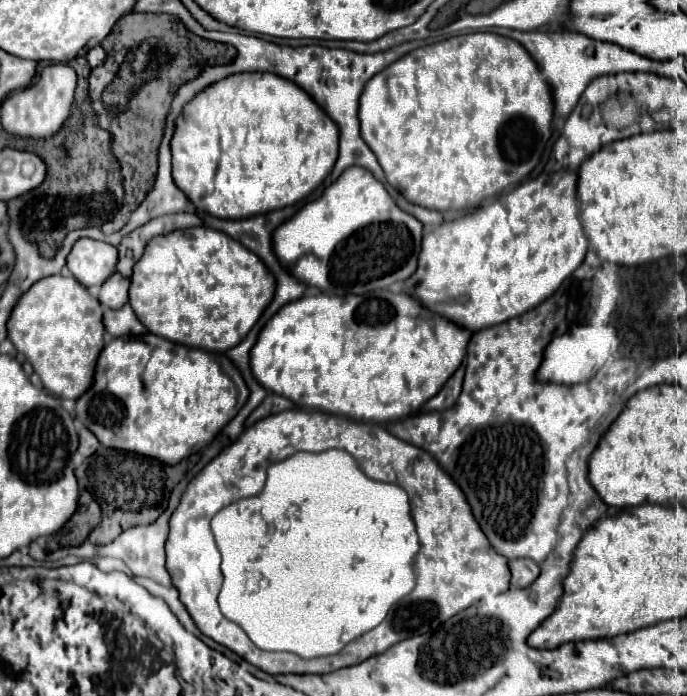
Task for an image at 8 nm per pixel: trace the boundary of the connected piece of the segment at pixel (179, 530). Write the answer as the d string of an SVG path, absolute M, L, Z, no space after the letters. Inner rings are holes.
M285 410L279 414L271 414L251 428L247 428L231 446L221 450L187 486L181 496L179 506L175 508L169 520L169 538L165 542L167 552L167 570L173 586L179 590L179 598L187 608L189 616L197 624L197 628L223 644L225 648L239 654L249 664L261 668L267 674L327 674L345 666L359 664L369 656L385 652L389 646L425 634L457 612L477 604L481 600L491 600L503 594L510 587L510 570L507 558L499 556L471 514L471 506L465 502L465 494L457 484L441 470L441 466L433 460L433 456L409 442L399 440L383 426L377 424L361 424L343 416L333 416L325 412L307 412L307 410ZM301 450L305 452L323 452L323 450L345 450L349 452L361 466L361 470L373 478L383 482L393 482L407 490L411 502L411 516L415 522L415 530L419 536L419 552L413 562L415 572L415 588L407 594L393 610L389 610L385 622L377 626L377 630L369 630L361 638L355 638L341 650L341 654L333 654L333 658L311 658L303 660L297 654L281 654L281 652L265 652L257 650L249 636L235 622L225 620L217 606L217 594L221 590L221 556L213 546L213 536L209 532L209 522L217 510L225 506L255 496L263 490L265 474L269 462L281 462Z

